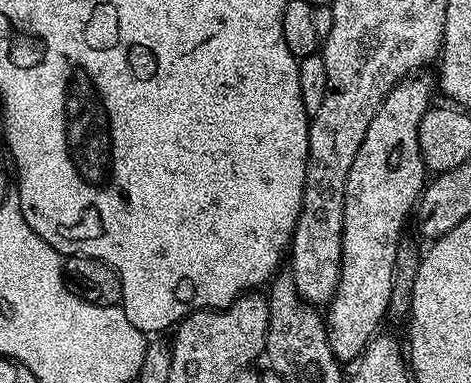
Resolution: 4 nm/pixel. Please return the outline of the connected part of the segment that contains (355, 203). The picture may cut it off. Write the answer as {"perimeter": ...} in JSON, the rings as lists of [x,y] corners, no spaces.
{"perimeter":[[[418,73],[403,79],[390,90],[388,97],[384,97],[380,109],[376,109],[376,117],[372,117],[372,125],[368,125],[368,133],[364,133],[360,149],[356,149],[356,161],[352,161],[352,169],[348,169],[348,181],[344,189],[344,233],[340,277],[334,295],[324,311],[328,345],[339,363],[343,365],[353,364],[361,359],[370,340],[379,334],[381,327],[378,326],[381,325],[382,319],[384,323],[387,318],[388,301],[392,297],[392,273],[396,265],[396,249],[404,238],[402,226],[405,225],[409,215],[411,218],[418,197],[428,182],[426,162],[420,153],[420,121],[435,102],[436,83],[431,76],[430,79],[426,73]]]}

